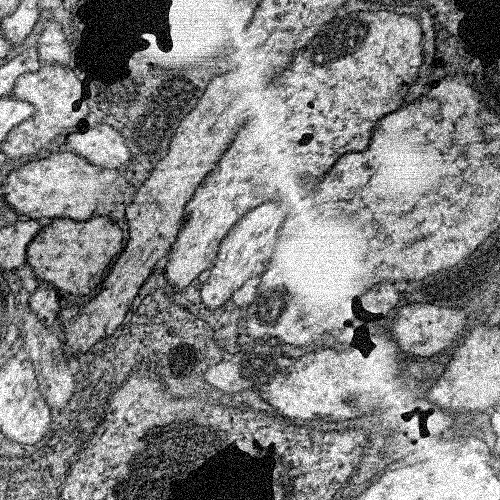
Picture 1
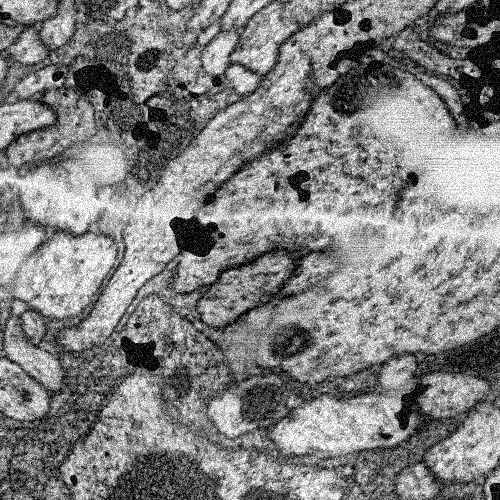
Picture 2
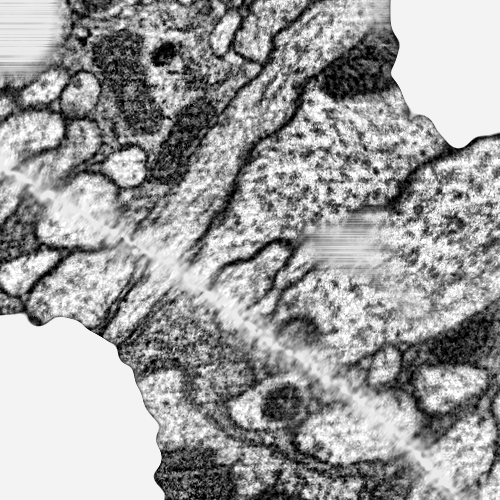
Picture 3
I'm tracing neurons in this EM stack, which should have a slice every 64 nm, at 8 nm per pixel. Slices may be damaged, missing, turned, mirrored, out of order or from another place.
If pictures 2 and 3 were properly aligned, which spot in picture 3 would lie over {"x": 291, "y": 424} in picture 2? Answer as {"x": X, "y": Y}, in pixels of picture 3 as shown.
{"x": 303, "y": 427}

